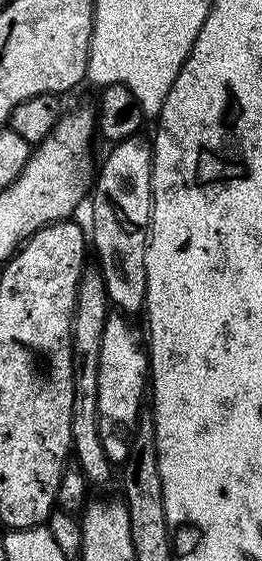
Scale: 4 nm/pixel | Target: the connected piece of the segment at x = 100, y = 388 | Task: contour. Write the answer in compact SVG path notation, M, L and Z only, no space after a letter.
M123 314L108 315L105 330L101 334L101 354L99 355L99 373L97 374L97 410L99 411L101 446L105 446L105 454L115 466L122 466L127 461L131 439L136 426L139 425L139 414L144 407L145 393L149 388L149 356L145 351L144 341L143 344L139 341L134 326L127 320L130 319Z

